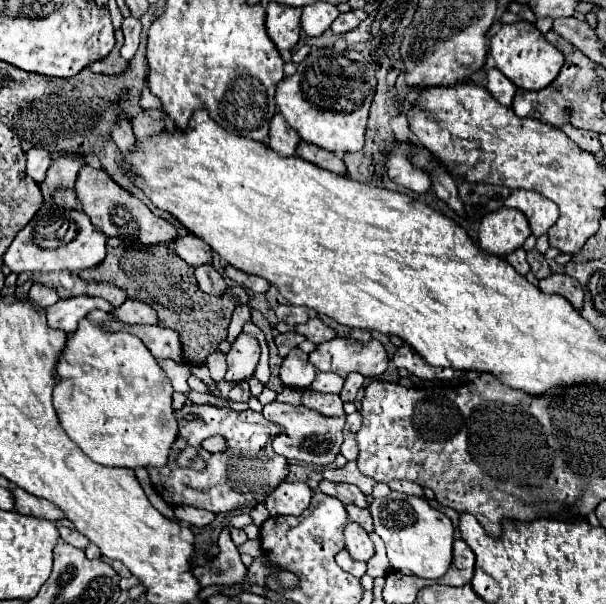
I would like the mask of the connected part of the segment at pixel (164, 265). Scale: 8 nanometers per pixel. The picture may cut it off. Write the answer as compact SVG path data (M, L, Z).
M108 238L106 250L104 262L78 272L78 276L86 282L110 282L122 288L128 298L150 304L158 314L158 326L172 328L180 334L184 360L190 366L204 364L206 358L218 350L218 344L228 336L234 308L250 302L250 296L242 286L228 286L220 296L202 292L194 278L194 268L164 244L144 246L124 238Z

